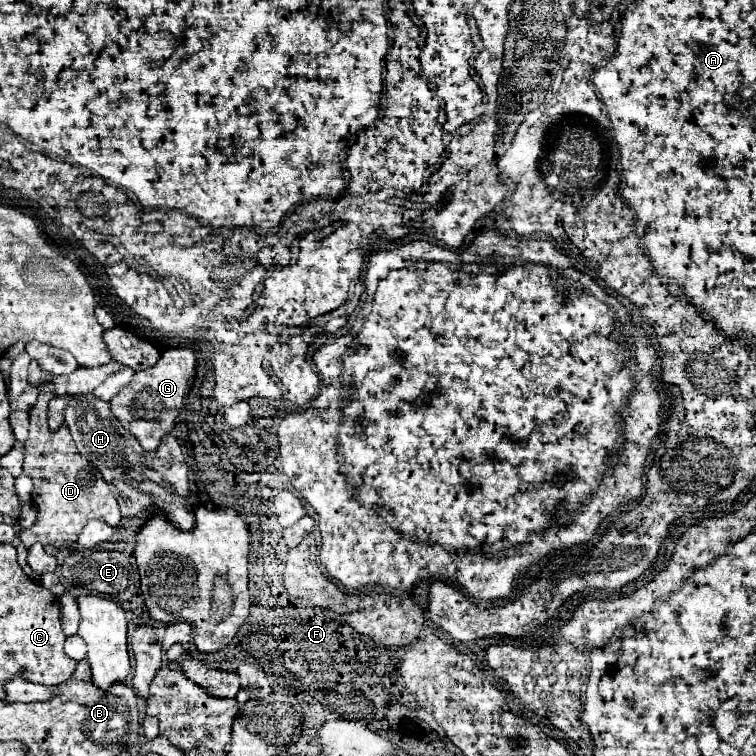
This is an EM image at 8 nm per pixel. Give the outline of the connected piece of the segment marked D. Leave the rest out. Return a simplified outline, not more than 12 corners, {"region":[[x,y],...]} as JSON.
{"region":[[40,390],[30,410],[24,474],[34,482],[26,548],[70,546],[88,520],[118,526],[114,494],[48,428]]}

